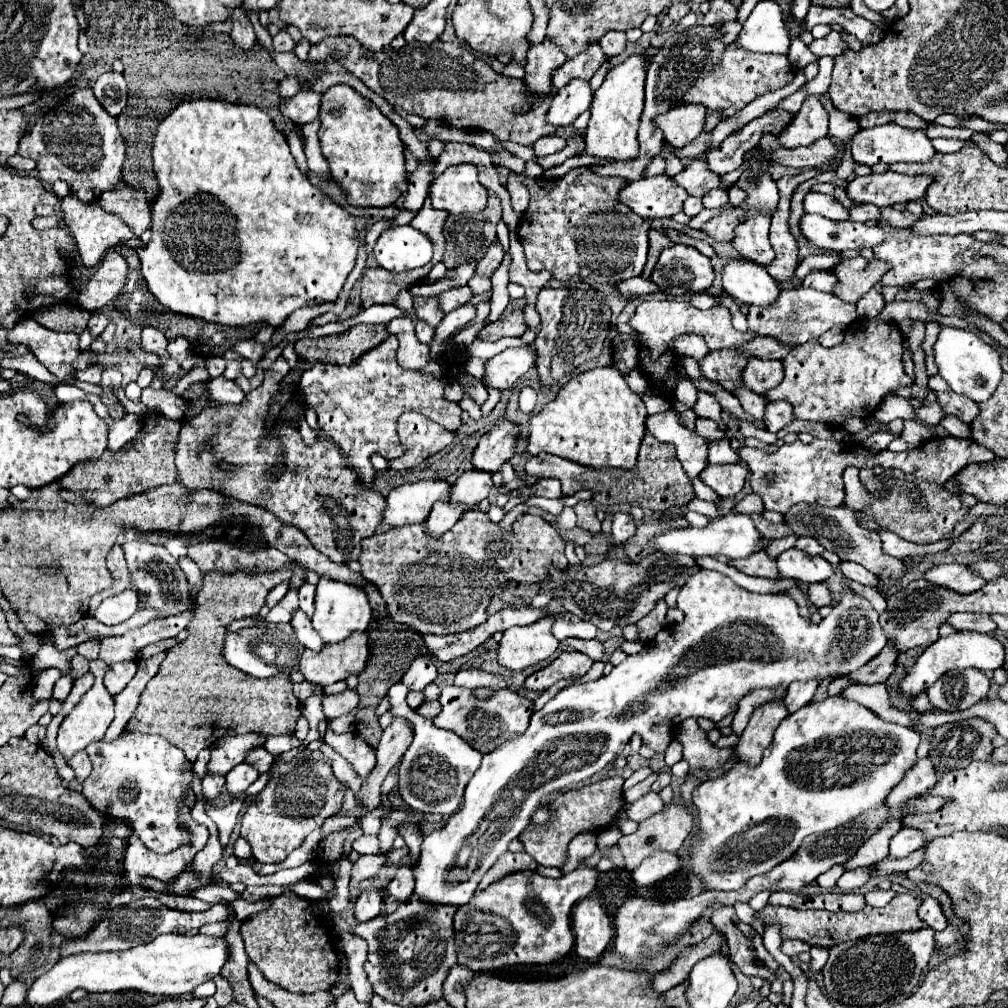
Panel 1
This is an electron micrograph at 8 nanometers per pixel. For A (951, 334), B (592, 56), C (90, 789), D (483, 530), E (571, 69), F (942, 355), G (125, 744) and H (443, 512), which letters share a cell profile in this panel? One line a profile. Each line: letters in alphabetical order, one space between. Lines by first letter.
A F
B E
C G
D
H

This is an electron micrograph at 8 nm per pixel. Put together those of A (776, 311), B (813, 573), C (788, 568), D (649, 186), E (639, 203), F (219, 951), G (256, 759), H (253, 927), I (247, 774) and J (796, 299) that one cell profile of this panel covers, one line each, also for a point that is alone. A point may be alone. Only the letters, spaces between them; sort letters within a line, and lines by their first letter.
A J
B C
D E
F
G
H
I

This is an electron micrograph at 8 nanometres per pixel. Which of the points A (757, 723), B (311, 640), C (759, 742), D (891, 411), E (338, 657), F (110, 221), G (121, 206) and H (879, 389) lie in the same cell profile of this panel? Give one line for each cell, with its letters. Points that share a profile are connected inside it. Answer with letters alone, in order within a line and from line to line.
A C
B
D
E
F
G
H

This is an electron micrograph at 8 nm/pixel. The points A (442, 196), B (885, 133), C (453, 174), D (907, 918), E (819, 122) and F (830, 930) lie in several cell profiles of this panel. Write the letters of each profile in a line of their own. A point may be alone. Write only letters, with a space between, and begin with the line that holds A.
A C
B
D F
E

